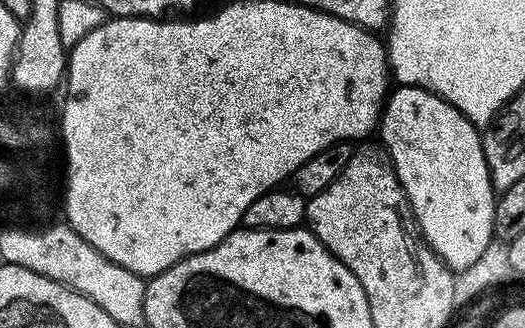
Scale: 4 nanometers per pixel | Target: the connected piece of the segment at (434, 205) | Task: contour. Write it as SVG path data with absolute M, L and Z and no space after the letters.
M397 86L387 96L384 110L380 112L379 135L379 142L394 165L398 181L412 206L416 224L420 226L425 241L453 272L465 272L494 240L492 226L498 198L486 165L482 135L476 124L454 109L454 105L426 89Z

